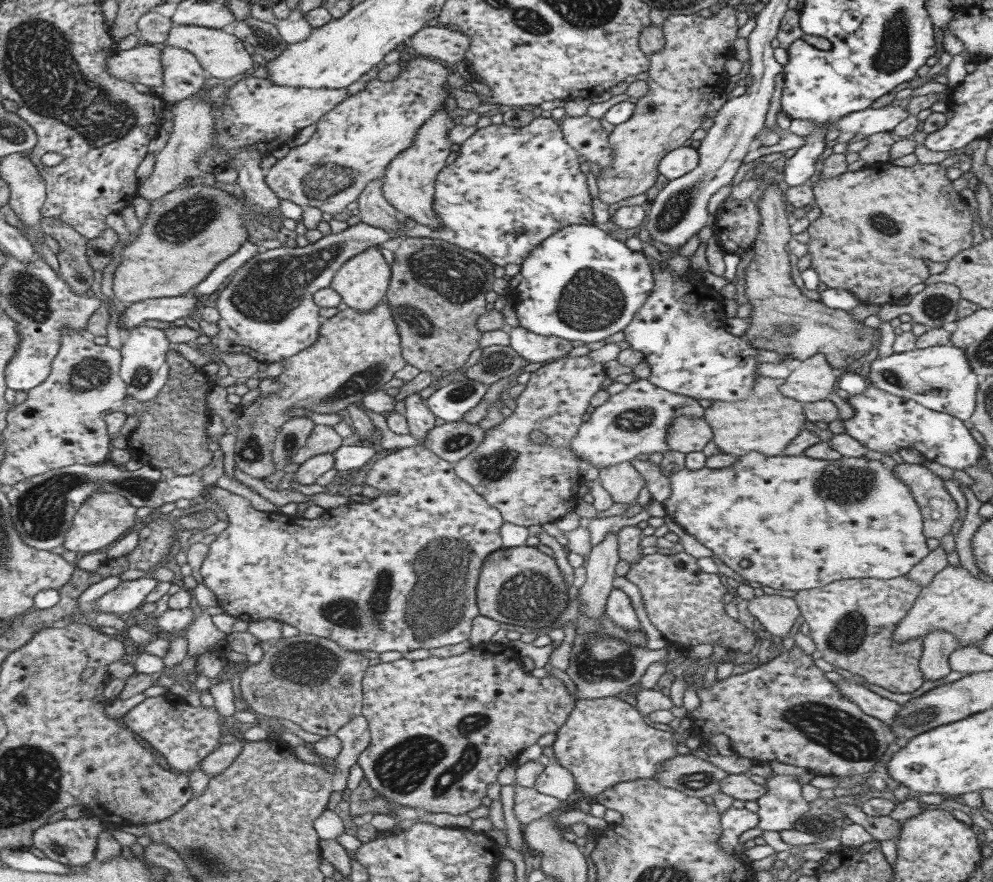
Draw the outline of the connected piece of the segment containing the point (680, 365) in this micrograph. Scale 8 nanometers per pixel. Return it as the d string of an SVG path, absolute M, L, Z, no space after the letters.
M650 257L647 259L653 277L653 286L628 325L620 331L623 332L624 340L629 344L629 348L643 354L648 361L649 382L657 388L695 400L703 398L710 401L735 402L749 397L754 380L761 377L755 373L757 364L761 362L755 359L754 349L757 348L751 346L743 336L737 337L725 331L721 295L704 281L704 275L697 274L689 266L679 276L673 276L667 266L659 267L658 262Z

